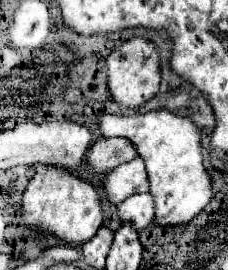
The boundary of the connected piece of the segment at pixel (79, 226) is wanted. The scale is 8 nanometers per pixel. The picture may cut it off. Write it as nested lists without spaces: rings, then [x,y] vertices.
[[[56,166],[36,168],[36,174],[26,186],[20,204],[26,228],[50,234],[68,244],[82,244],[90,240],[102,226],[102,208],[98,190],[90,186],[86,180],[72,176],[66,168],[64,170]]]

